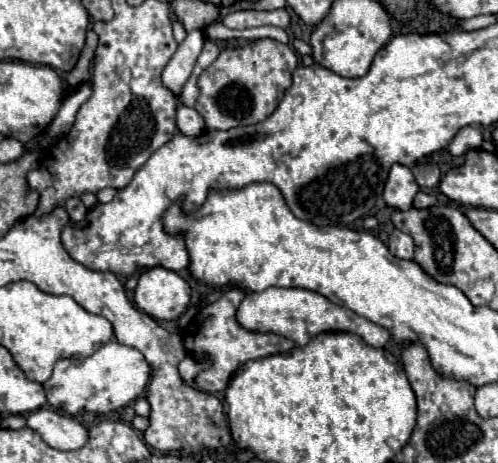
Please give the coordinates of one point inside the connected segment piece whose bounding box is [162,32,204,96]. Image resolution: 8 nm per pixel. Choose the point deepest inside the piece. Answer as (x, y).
(176, 73)

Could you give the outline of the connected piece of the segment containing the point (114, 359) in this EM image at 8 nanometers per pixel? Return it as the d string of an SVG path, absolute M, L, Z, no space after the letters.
M112 340L98 348L90 358L84 358L84 362L76 358L58 360L54 366L54 374L50 376L50 380L44 382L44 388L48 402L70 416L78 416L82 412L108 414L136 400L144 392L148 380L150 366L146 358L136 348Z

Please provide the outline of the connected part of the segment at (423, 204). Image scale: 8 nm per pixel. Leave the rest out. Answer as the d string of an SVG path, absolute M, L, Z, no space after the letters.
M418 192L416 194L416 200L414 200L414 208L430 208L436 204L436 196L430 194L430 192Z

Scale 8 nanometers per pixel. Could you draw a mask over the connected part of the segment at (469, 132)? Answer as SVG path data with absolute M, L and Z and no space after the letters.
M466 126L454 136L454 140L450 142L448 150L450 150L452 156L462 156L462 154L466 154L466 150L480 148L480 146L482 146L482 132L480 132L480 128Z

